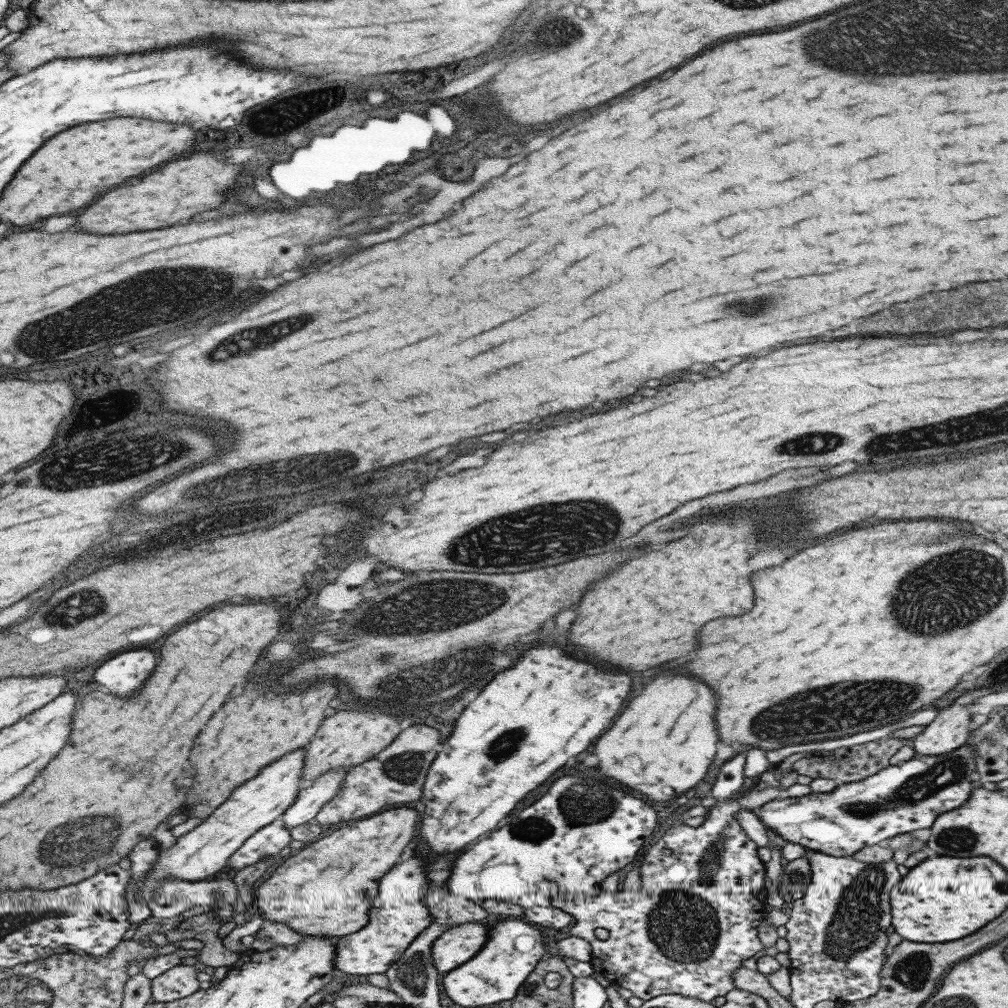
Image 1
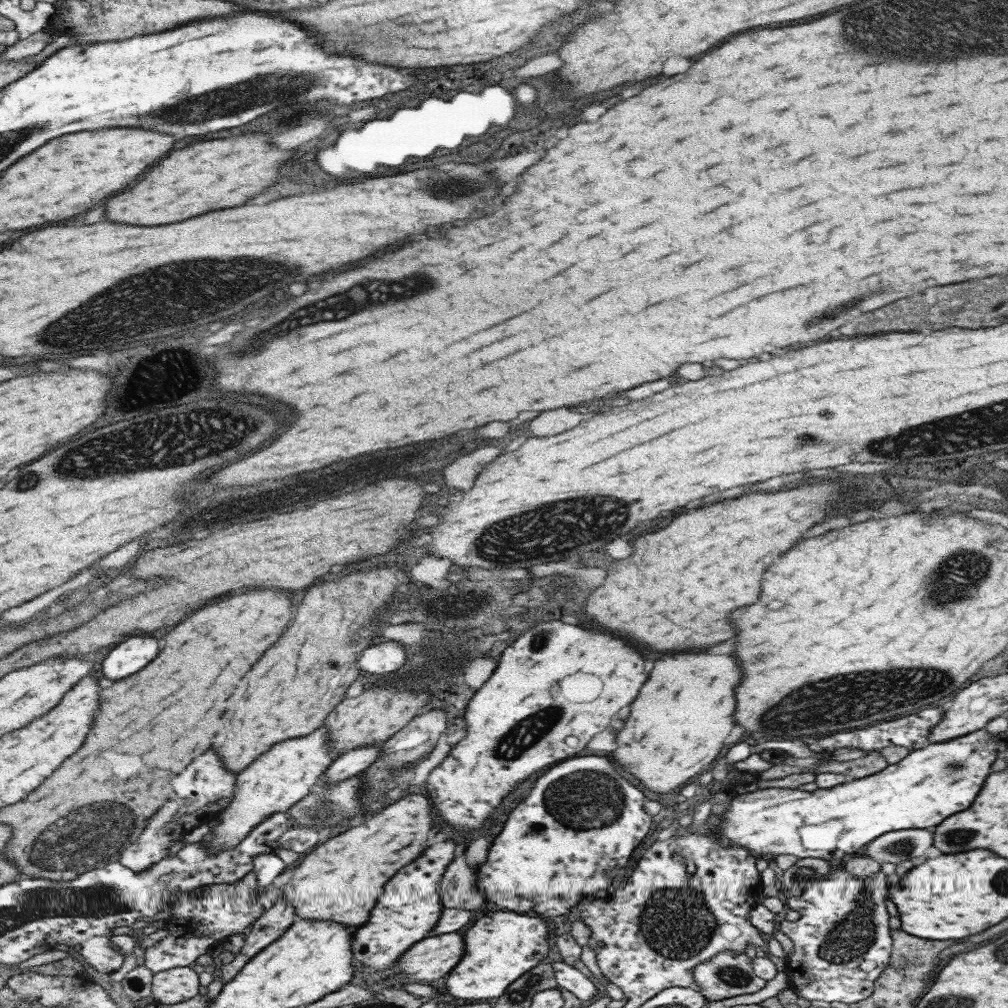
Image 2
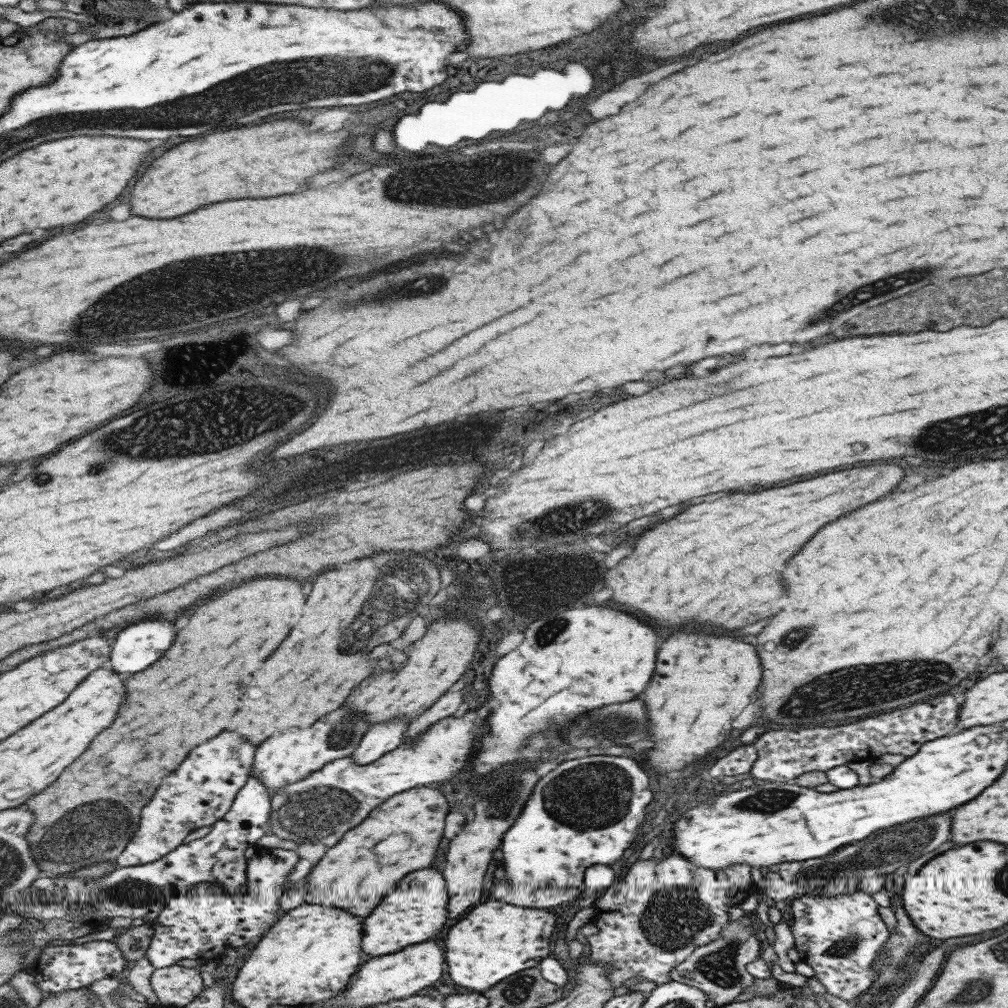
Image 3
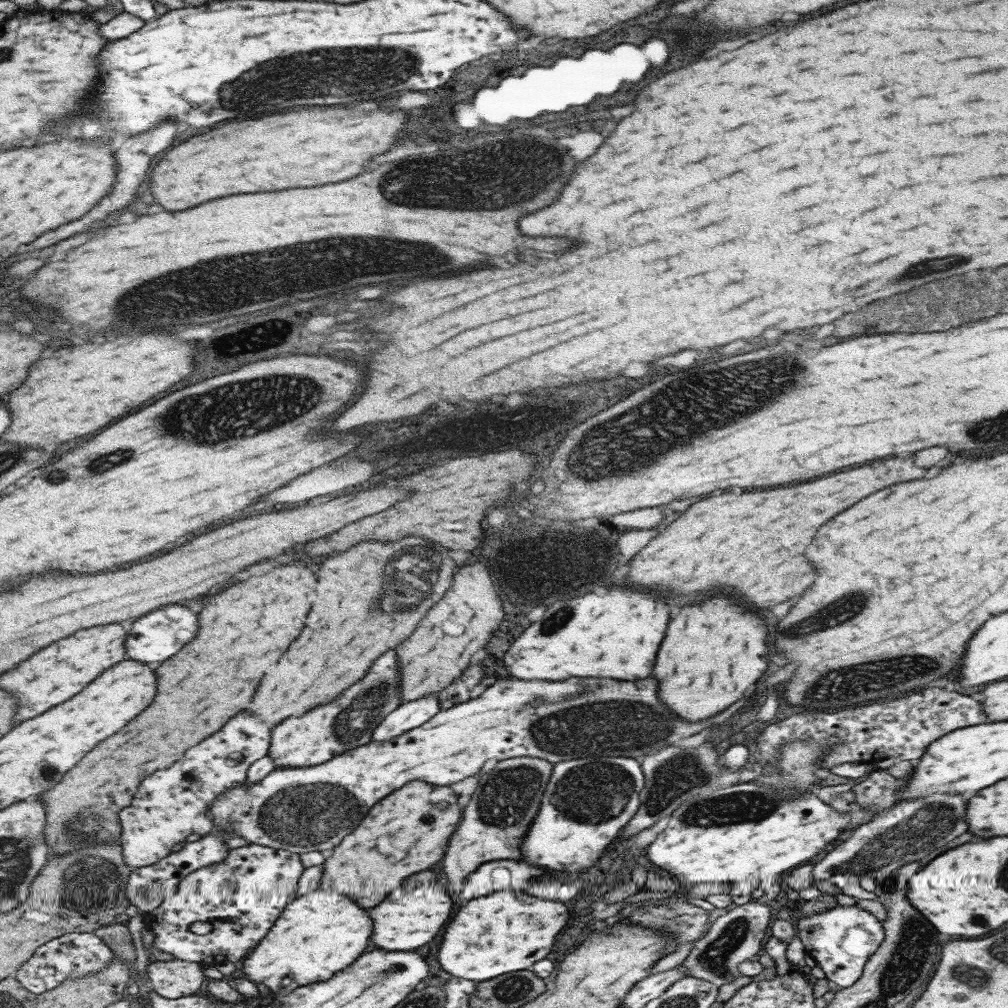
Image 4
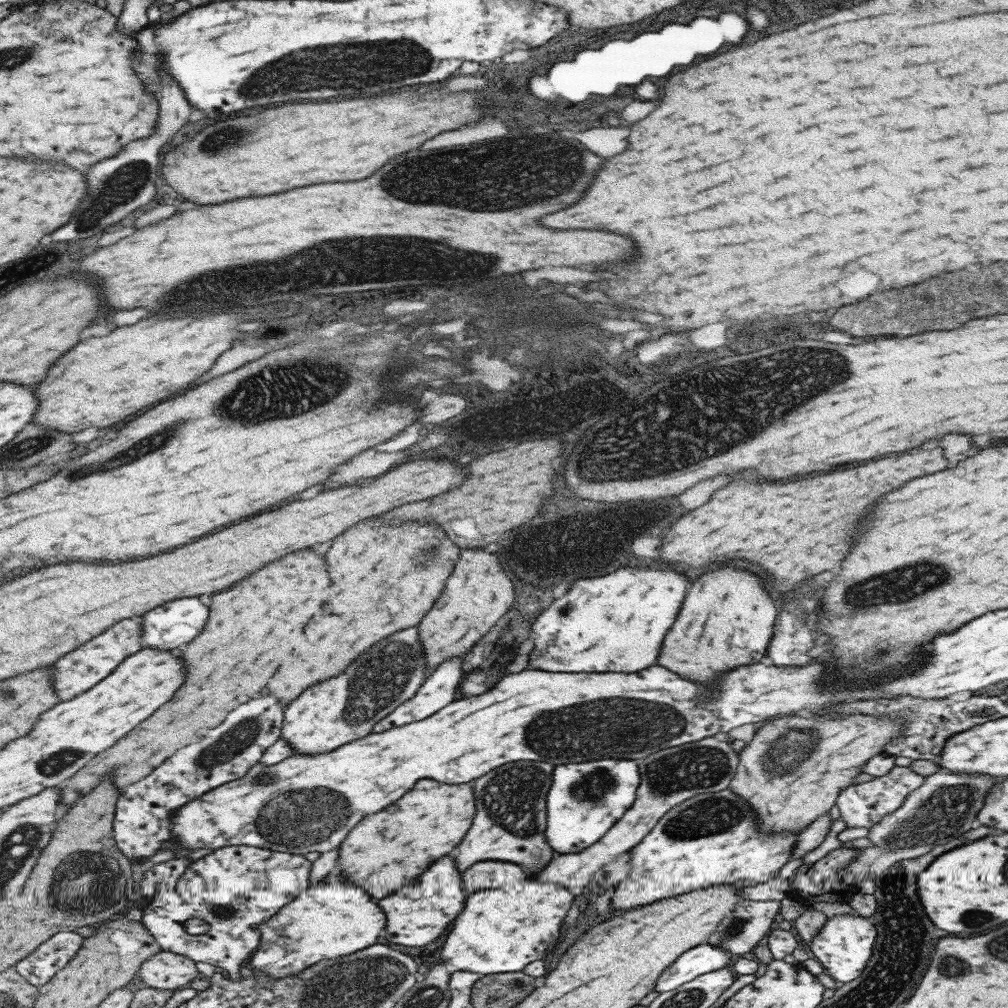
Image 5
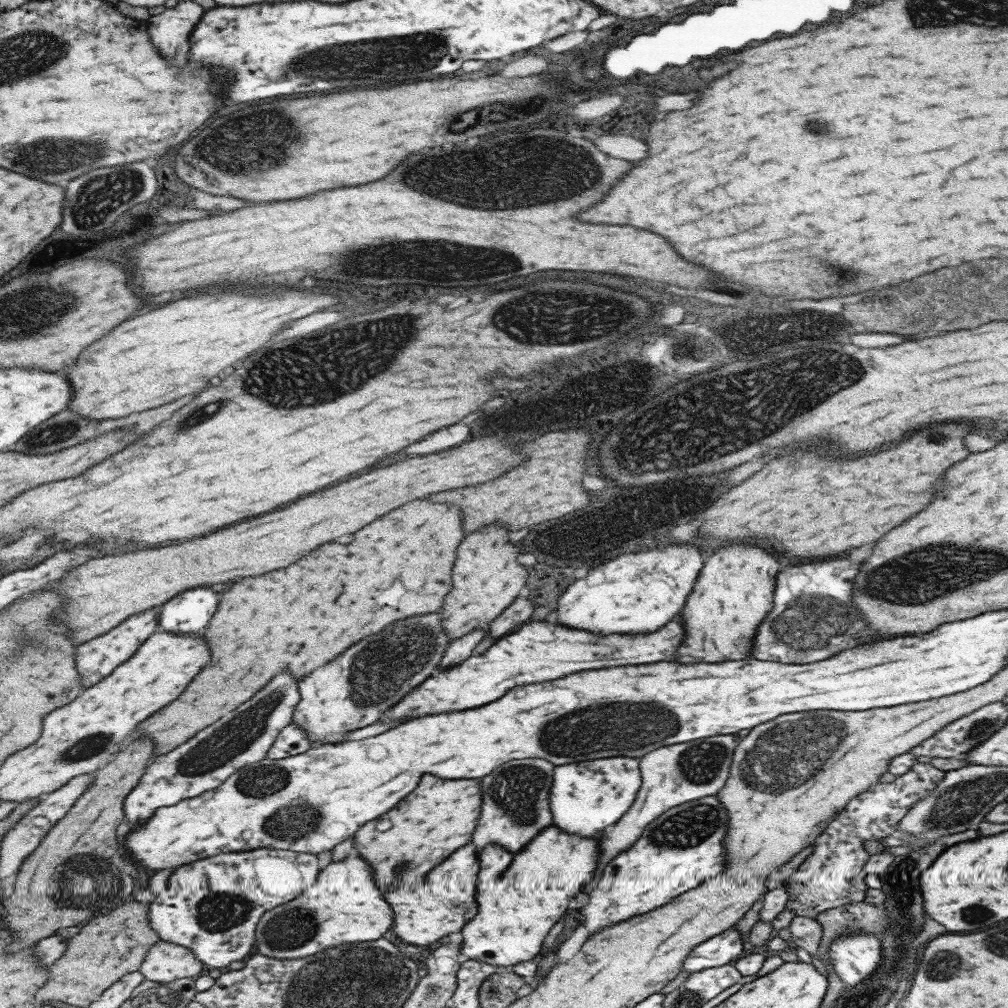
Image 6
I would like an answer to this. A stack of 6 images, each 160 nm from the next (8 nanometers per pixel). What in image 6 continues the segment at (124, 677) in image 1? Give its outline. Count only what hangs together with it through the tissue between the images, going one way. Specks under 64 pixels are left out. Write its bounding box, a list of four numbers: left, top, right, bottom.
[158,586,217,635]

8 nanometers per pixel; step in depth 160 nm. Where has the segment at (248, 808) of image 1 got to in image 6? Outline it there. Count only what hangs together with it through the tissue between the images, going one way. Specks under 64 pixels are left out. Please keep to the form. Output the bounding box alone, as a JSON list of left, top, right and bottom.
[291,611,448,745]

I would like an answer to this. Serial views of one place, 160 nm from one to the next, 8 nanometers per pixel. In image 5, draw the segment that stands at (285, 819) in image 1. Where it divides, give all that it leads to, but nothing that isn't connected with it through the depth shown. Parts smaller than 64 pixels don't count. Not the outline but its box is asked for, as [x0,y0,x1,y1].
[372,657,462,733]

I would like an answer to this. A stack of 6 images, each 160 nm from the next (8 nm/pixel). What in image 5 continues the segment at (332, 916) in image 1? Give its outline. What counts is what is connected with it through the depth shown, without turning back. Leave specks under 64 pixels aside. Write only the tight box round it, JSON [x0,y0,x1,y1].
[334,778,473,898]

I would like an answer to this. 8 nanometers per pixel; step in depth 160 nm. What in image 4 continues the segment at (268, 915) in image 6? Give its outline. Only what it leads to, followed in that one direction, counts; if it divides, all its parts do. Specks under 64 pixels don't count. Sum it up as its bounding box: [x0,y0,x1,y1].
[242,888,371,996]

